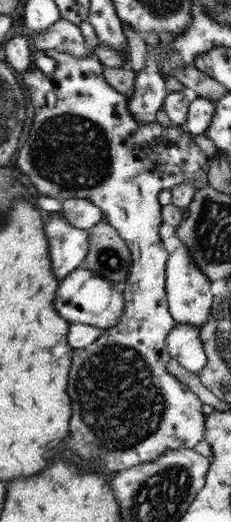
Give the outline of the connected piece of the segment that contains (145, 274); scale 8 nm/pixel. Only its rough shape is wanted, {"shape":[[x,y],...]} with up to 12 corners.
{"shape":[[96,52],[23,74],[17,168],[131,250],[123,315],[73,357],[67,451],[121,472],[206,437],[167,371],[159,196],[209,187]]}

